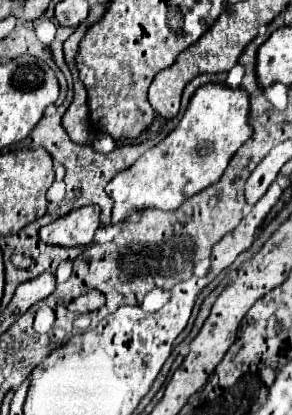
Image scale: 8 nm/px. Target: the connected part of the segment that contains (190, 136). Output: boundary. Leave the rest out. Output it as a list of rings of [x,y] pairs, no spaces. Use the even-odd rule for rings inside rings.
[[[224,84],[200,86],[180,124],[152,150],[142,154],[132,166],[120,170],[106,186],[106,194],[114,200],[112,224],[122,224],[132,212],[148,208],[178,210],[188,198],[218,182],[236,154],[236,150],[250,138],[248,126],[248,94],[240,88],[232,90]]]

